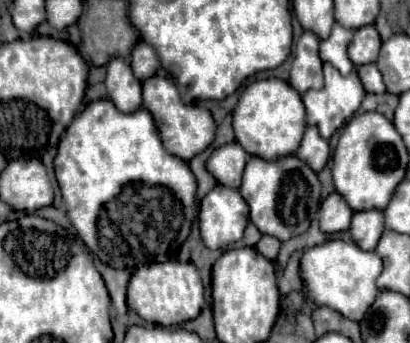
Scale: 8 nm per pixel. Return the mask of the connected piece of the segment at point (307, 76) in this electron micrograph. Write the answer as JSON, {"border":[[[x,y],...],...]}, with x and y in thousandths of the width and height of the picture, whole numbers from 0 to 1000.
{"border":[[[744,90],[720,131],[705,248],[729,271],[788,254],[788,207],[783,207],[788,184],[778,172],[773,137],[778,137],[778,108],[768,108],[768,96],[759,90]]]}

